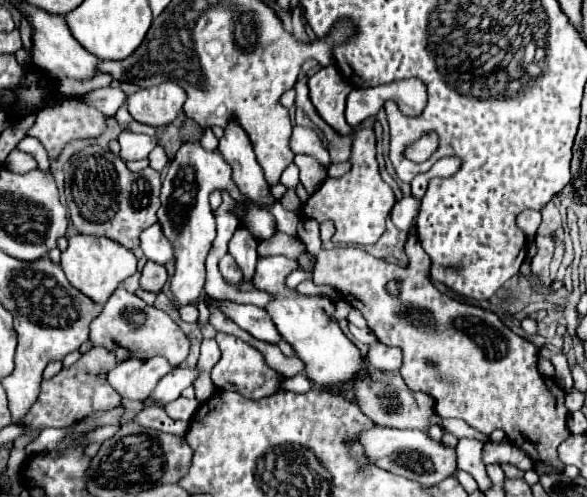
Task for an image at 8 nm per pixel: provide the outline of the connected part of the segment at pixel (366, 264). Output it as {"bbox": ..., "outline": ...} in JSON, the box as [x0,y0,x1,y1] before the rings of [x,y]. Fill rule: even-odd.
{"bbox":[314,242,570,474],"outline":[[[418,242],[418,264],[408,262],[406,266],[388,264],[380,258],[374,258],[366,252],[360,252],[352,258],[352,246],[334,246],[330,250],[318,250],[316,252],[316,266],[314,266],[314,282],[316,284],[330,284],[334,286],[356,310],[362,312],[362,316],[368,322],[368,328],[374,330],[378,340],[386,346],[400,346],[404,352],[404,364],[402,364],[402,378],[410,390],[426,392],[436,400],[436,414],[442,418],[462,418],[476,430],[490,434],[496,428],[502,428],[506,436],[514,442],[514,446],[528,450],[526,454],[534,460],[534,470],[538,474],[552,472],[550,468],[544,468],[542,464],[550,464],[556,470],[562,468],[558,462],[556,448],[560,442],[564,442],[570,436],[566,418],[568,410],[564,406],[564,392],[556,384],[554,378],[540,376],[536,362],[538,362],[538,348],[516,336],[512,330],[508,330],[500,318],[492,312],[486,312],[482,308],[462,304],[442,292],[436,290],[436,286],[430,282],[430,258],[420,250]],[[390,280],[402,280],[402,290],[398,298],[388,296],[384,290],[386,282]],[[426,360],[432,360],[436,366],[428,366]]]}

